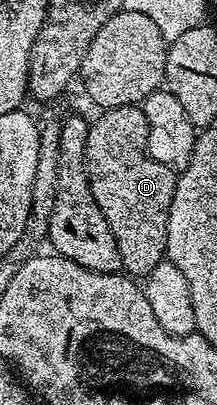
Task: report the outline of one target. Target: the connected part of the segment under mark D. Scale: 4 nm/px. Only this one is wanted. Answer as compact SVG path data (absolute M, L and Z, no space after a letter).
M143 106L109 107L99 114L96 120L91 120L86 137L84 161L88 168L90 193L94 193L94 201L98 201L98 209L102 209L106 225L110 225L110 233L114 233L114 241L118 241L121 268L129 276L147 277L150 269L154 269L154 265L158 265L166 257L168 214L170 201L174 201L178 175L148 155L148 126Z

